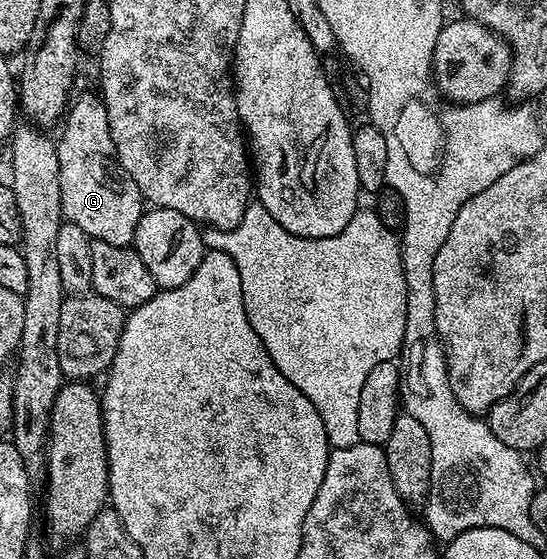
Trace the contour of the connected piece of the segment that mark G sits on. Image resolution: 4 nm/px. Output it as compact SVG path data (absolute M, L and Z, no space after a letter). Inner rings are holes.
M83 93L78 97L79 94L70 102L65 114L65 124L62 126L62 129L64 128L63 138L60 136L57 141L63 216L70 224L81 227L81 231L85 231L88 237L94 240L130 246L135 240L137 223L143 218L145 212L143 192L139 190L137 183L133 183L131 177L116 172L115 148L113 147L102 96L95 94L94 97L91 93Z

